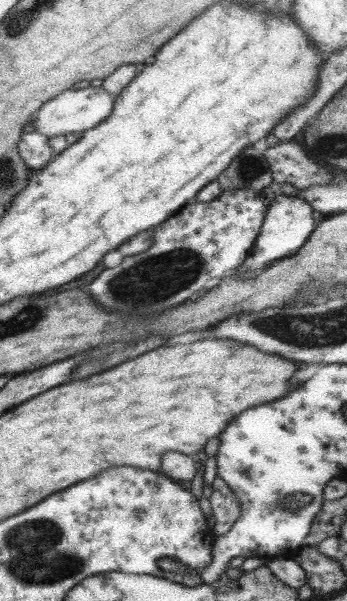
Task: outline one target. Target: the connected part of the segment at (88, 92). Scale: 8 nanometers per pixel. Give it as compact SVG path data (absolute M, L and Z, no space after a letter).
M89 86L81 90L70 88L41 105L30 128L33 128L35 132L41 132L42 136L47 139L64 136L69 132L83 132L93 128L111 115L114 100L115 96L109 95L99 87Z

